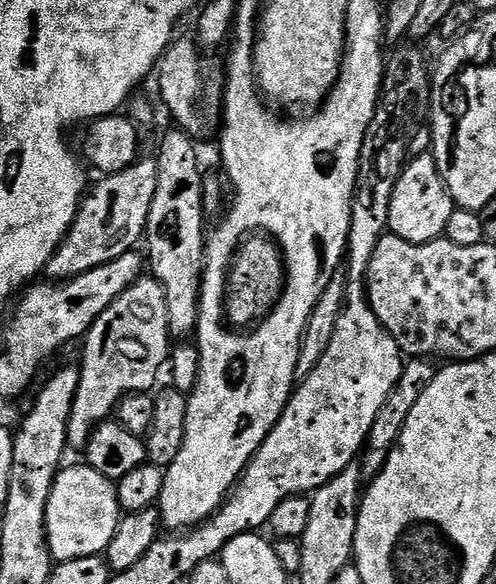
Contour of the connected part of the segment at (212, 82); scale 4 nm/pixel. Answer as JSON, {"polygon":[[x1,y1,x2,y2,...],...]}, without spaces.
{"polygon":[[172,41,158,63,159,90,163,93,163,102,167,105,172,120,175,121,174,125,192,140,200,140,199,138,207,138,214,130,216,133,220,129,225,74,209,59,203,58,204,51,194,41,191,41,192,43,179,41]]}

